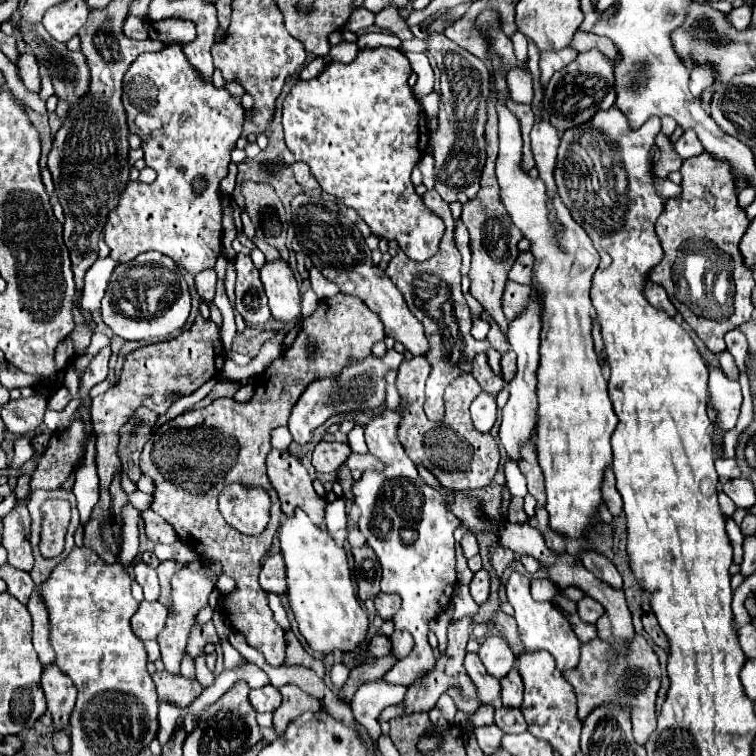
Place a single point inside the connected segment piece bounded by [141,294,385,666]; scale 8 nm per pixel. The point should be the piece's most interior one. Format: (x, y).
(191, 458)

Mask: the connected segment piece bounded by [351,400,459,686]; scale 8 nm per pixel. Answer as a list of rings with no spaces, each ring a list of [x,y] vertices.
[[[403,400],[395,410],[385,408],[381,414],[369,420],[365,428],[367,448],[379,462],[383,462],[385,468],[365,470],[363,476],[353,482],[351,490],[353,500],[361,510],[359,530],[365,534],[367,544],[375,550],[381,562],[381,592],[399,594],[403,600],[401,610],[393,616],[395,630],[407,630],[415,638],[411,654],[399,660],[385,674],[387,682],[407,686],[421,676],[421,672],[435,666],[433,648],[427,642],[427,634],[429,622],[445,610],[453,596],[457,582],[453,530],[459,526],[459,522],[453,518],[453,514],[449,514],[449,510],[445,510],[445,500],[441,500],[441,494],[429,490],[429,486],[421,482],[415,464],[405,454],[397,436],[403,416],[401,408],[405,408]]]

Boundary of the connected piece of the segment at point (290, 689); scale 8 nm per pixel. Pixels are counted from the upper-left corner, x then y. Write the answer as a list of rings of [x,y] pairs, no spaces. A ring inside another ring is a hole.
[[[287,684],[287,686],[279,688],[279,692],[283,694],[283,702],[273,712],[273,728],[281,736],[285,732],[285,728],[289,726],[289,722],[293,722],[303,712],[317,712],[319,710],[319,700],[305,694],[303,690],[299,690],[293,684]]]

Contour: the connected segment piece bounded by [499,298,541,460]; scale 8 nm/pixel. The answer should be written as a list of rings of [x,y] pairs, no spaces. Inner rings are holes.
[[[533,298],[529,300],[529,306],[525,308],[525,314],[521,314],[521,318],[515,318],[509,324],[507,330],[507,340],[511,344],[511,350],[517,354],[517,374],[515,378],[507,384],[509,390],[509,400],[503,408],[501,414],[501,430],[499,430],[499,438],[501,444],[505,446],[507,454],[517,460],[519,458],[519,448],[521,442],[531,440],[533,438],[533,430],[535,430],[535,414],[533,414],[533,406],[535,406],[535,384],[537,384],[537,366],[539,366],[539,332],[541,332],[541,306],[537,306],[537,302],[533,302]]]

